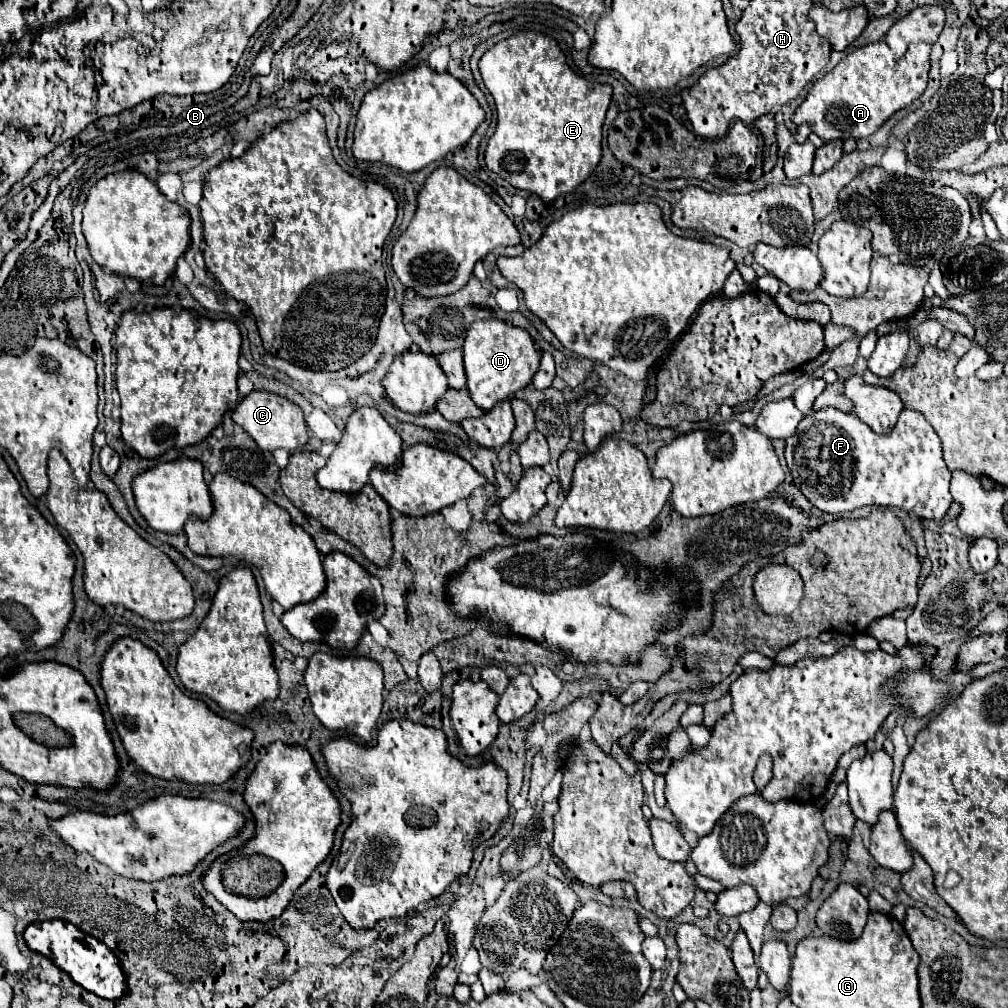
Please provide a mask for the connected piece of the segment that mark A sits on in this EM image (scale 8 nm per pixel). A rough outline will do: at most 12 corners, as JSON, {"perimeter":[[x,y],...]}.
{"perimeter":[[885,41],[817,79],[791,121],[861,139],[923,95],[929,43]]}

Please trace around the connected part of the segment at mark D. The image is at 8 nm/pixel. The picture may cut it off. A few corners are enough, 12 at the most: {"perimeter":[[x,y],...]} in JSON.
{"perimeter":[[475,321],[463,345],[471,399],[489,411],[539,371],[527,331]]}

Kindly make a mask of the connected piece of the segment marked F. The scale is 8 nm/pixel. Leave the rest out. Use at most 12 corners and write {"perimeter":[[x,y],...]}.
{"perimeter":[[815,411],[787,439],[795,487],[833,515],[941,521],[953,501],[919,411],[873,435]]}

